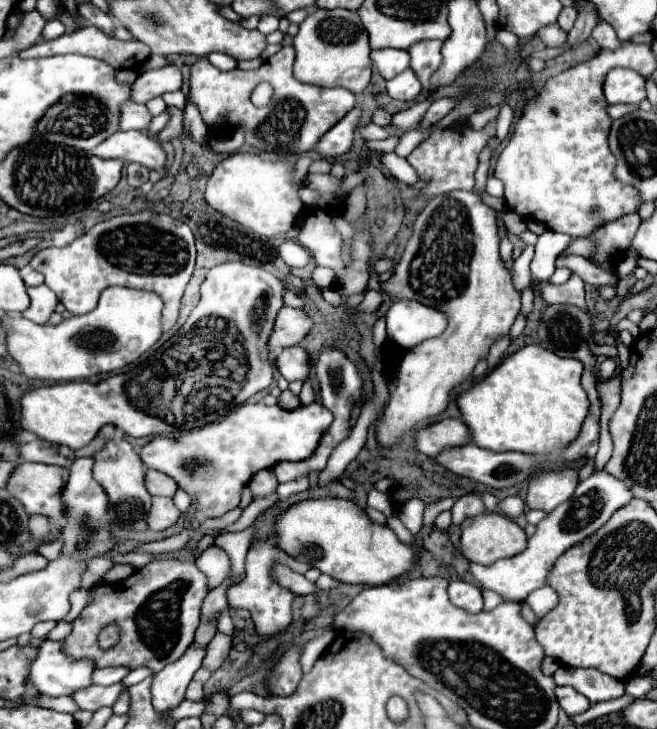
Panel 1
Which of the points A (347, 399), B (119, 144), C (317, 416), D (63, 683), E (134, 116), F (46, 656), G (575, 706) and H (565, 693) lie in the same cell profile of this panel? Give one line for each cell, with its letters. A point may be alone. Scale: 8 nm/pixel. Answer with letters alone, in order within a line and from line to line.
A
B
C
D F
E
G H

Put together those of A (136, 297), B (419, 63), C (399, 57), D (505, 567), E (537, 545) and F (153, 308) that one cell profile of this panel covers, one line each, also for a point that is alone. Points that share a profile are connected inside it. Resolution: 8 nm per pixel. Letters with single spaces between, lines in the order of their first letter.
A F
B
C
D E

